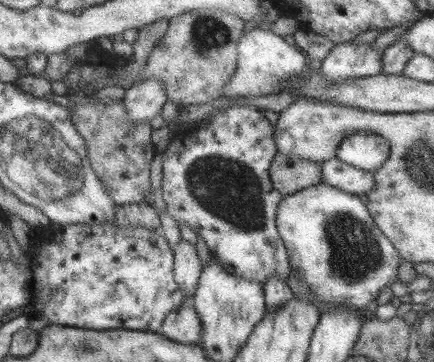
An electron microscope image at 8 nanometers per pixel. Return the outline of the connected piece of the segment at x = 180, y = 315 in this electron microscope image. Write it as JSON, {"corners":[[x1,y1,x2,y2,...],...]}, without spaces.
{"corners":[[187,300,176,310,166,314,159,333,179,343,200,342,202,321,194,309,193,300]]}

